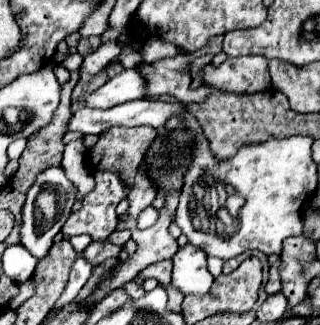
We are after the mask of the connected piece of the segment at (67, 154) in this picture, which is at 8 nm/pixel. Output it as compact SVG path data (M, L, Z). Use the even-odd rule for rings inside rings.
M82 140L70 142L66 144L64 150L64 160L62 160L62 168L66 170L66 176L70 178L70 182L74 182L74 188L78 190L78 198L76 202L82 202L86 194L90 194L90 190L94 188L94 176L92 170L86 166L86 148L82 144Z

